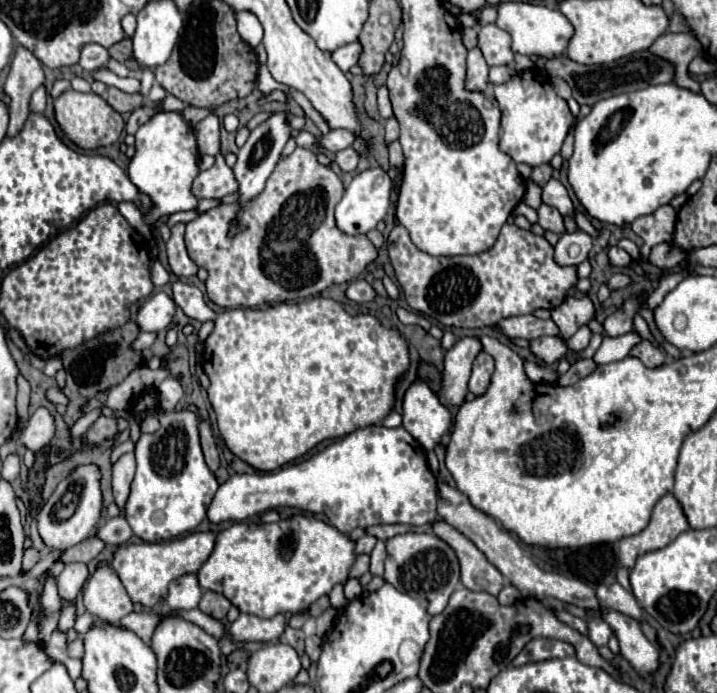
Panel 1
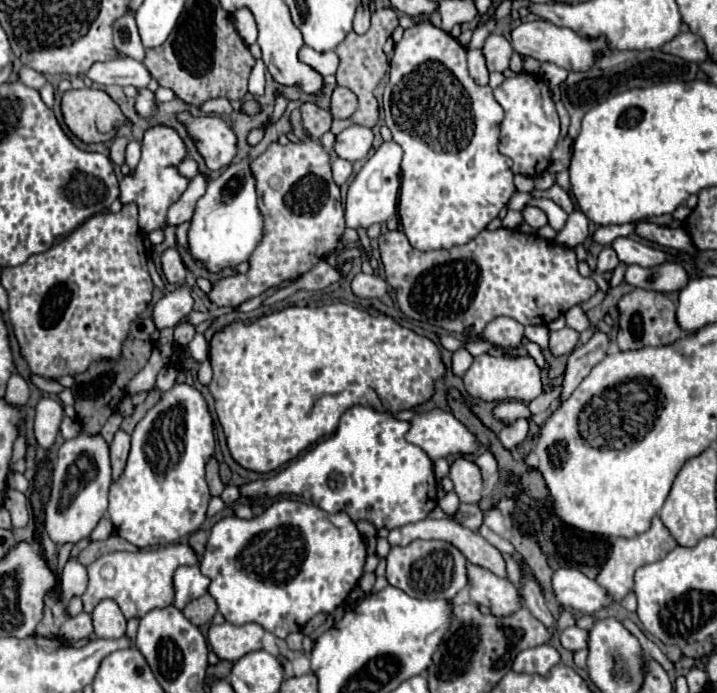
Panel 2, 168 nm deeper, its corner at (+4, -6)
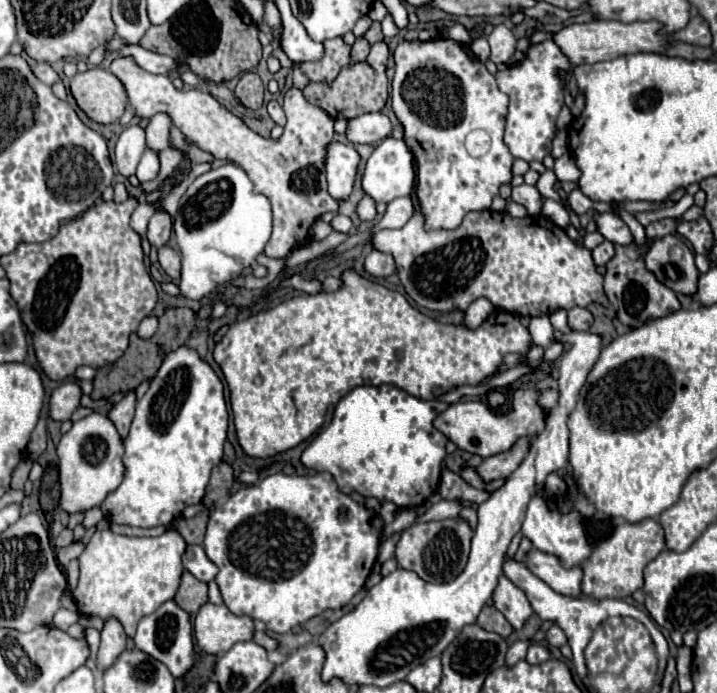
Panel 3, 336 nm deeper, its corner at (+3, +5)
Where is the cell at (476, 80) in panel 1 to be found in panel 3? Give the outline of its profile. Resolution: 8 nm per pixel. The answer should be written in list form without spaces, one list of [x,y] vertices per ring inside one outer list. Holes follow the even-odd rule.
[[[484,36],[476,38],[476,40],[472,42],[470,50],[472,50],[472,54],[474,54],[480,62],[486,62],[486,60],[488,60],[488,56],[490,56],[490,46],[488,46],[488,40],[486,40]]]

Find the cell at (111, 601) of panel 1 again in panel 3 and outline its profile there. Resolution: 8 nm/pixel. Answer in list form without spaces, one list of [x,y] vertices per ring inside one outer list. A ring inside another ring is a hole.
[[[106,620],[104,622],[104,630],[102,630],[102,640],[100,640],[100,648],[96,654],[96,668],[102,674],[106,668],[110,668],[116,658],[126,650],[126,634],[122,630],[122,626],[118,624],[118,620]]]

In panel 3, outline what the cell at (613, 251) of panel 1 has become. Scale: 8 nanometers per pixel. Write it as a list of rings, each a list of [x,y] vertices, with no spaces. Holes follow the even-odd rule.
[[[604,240],[600,246],[592,250],[592,260],[596,266],[604,266],[612,256],[614,256],[614,244],[608,240]]]

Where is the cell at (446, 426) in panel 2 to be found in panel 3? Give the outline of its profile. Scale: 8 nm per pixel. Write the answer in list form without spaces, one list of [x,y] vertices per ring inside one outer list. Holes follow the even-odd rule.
[[[520,388],[514,392],[510,408],[506,412],[502,410],[492,410],[488,404],[470,400],[470,402],[456,402],[452,404],[446,412],[442,412],[434,426],[444,432],[448,440],[452,440],[460,450],[468,454],[478,454],[482,458],[508,452],[516,440],[520,438],[530,438],[534,440],[546,426],[548,414],[538,406],[538,390],[534,388]]]

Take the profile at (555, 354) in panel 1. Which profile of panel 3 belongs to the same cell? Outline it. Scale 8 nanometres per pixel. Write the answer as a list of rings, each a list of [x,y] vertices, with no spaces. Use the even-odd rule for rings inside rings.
[[[576,306],[576,308],[570,308],[568,310],[568,324],[570,324],[570,328],[574,328],[574,330],[588,330],[590,328],[590,324],[592,324],[592,314],[590,314],[590,310],[588,308],[580,308],[580,306]]]

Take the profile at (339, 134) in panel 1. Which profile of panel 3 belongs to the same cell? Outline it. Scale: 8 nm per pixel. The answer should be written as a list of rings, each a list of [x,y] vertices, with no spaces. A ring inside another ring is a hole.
[[[374,112],[348,120],[348,140],[352,144],[376,144],[392,134],[392,122],[388,116]]]

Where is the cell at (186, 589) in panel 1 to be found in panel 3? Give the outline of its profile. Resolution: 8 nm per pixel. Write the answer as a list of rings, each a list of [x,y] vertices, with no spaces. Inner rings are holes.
[[[190,544],[190,546],[186,548],[186,552],[184,552],[182,562],[184,562],[184,568],[186,568],[188,572],[192,572],[192,574],[194,574],[198,580],[202,580],[202,582],[214,580],[214,576],[216,576],[216,572],[218,572],[218,566],[206,556],[206,552],[204,552],[202,546]]]

